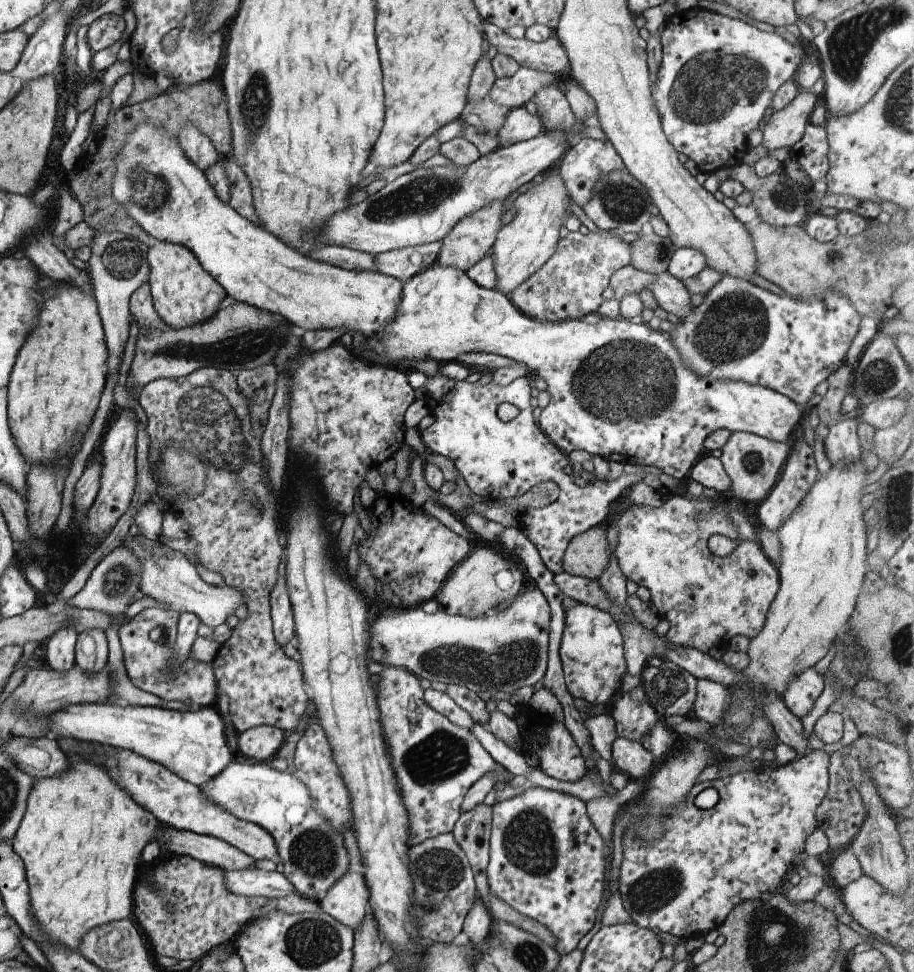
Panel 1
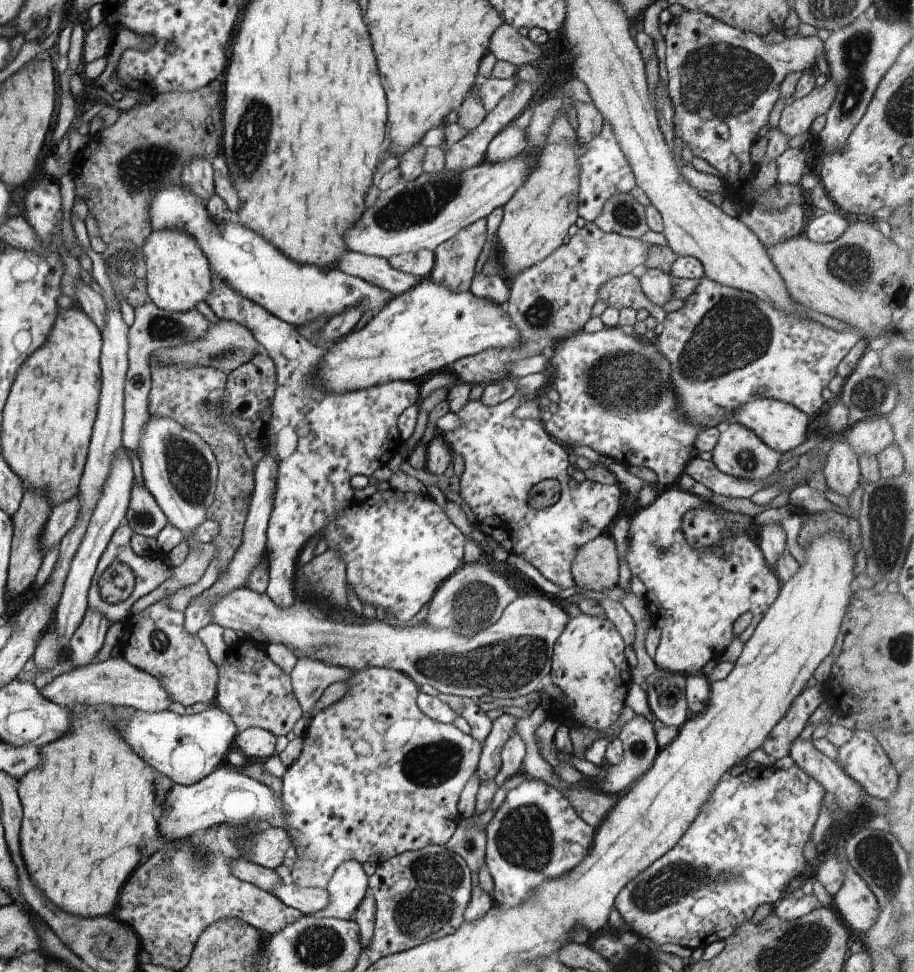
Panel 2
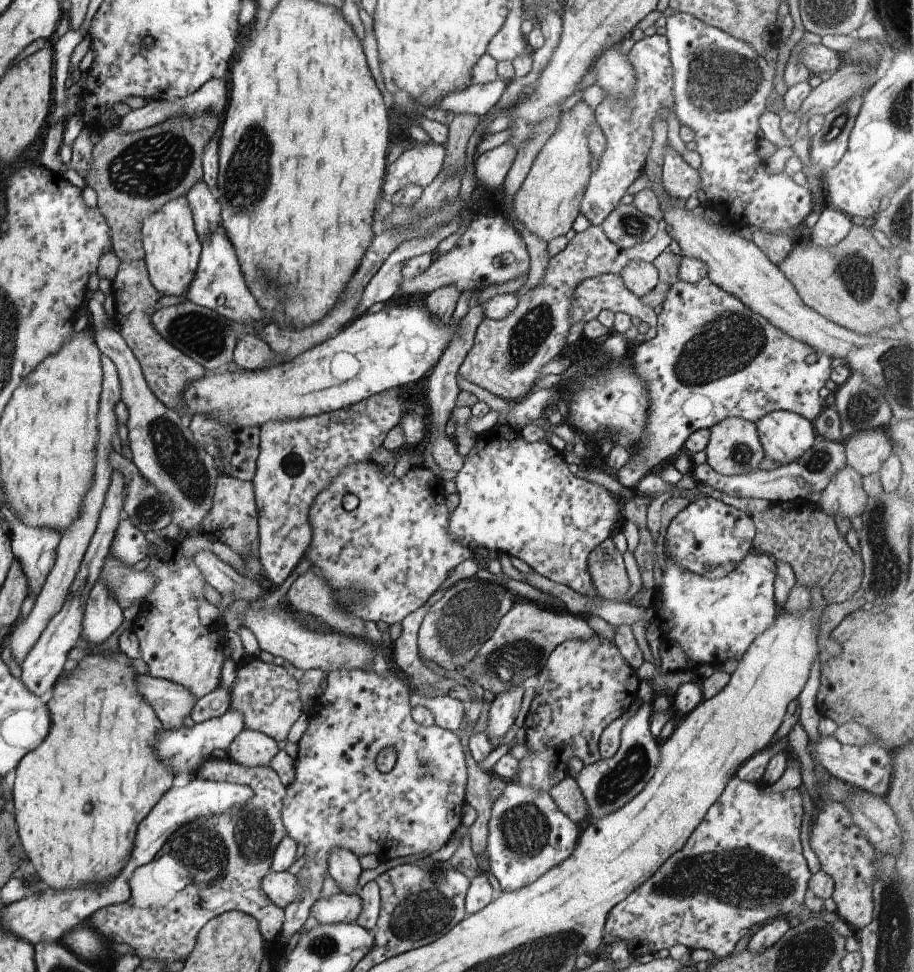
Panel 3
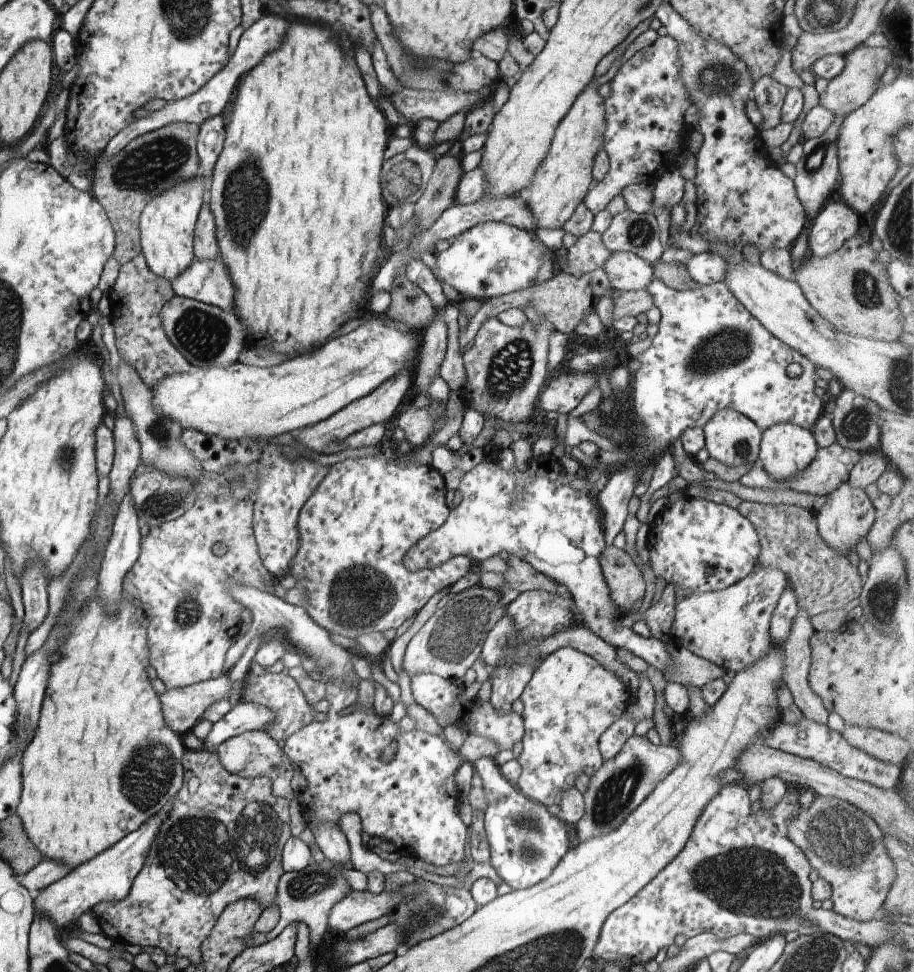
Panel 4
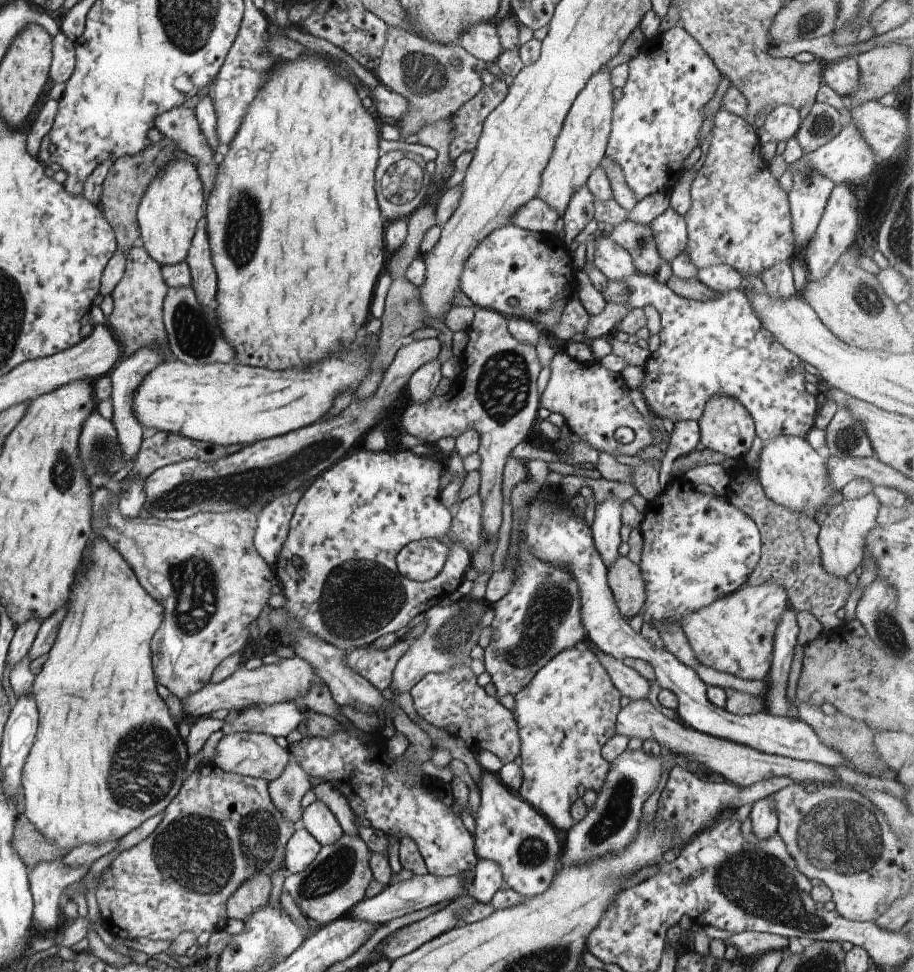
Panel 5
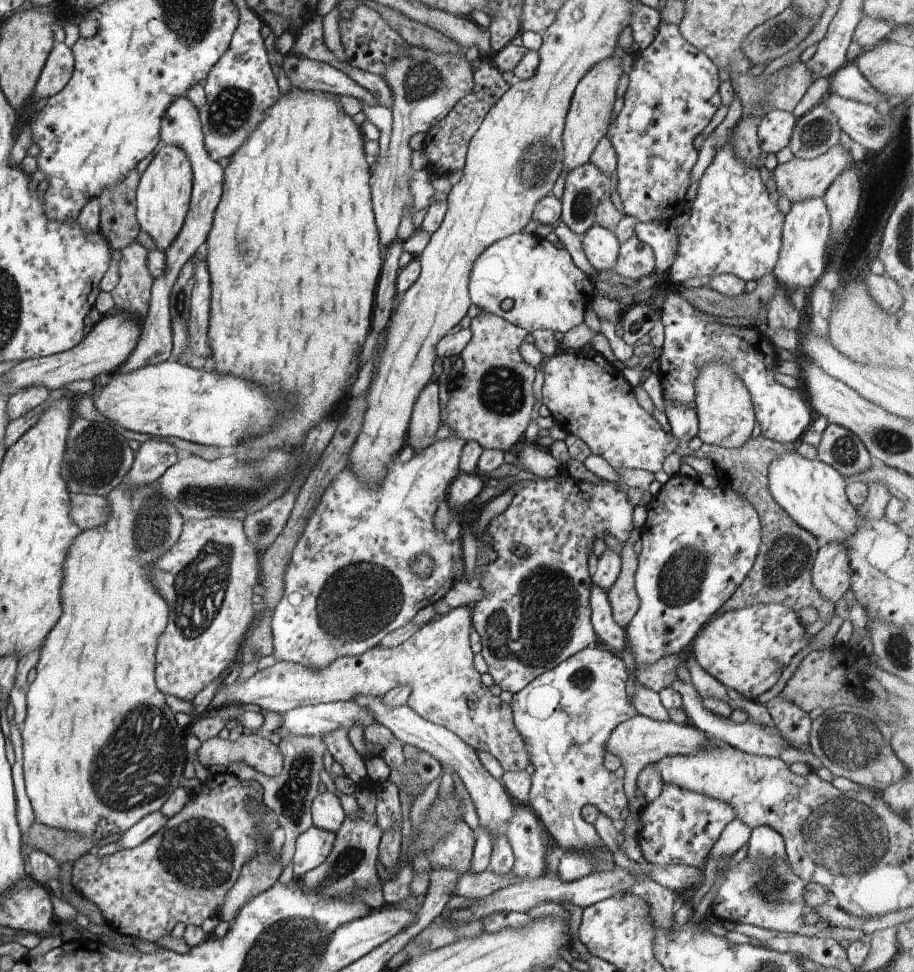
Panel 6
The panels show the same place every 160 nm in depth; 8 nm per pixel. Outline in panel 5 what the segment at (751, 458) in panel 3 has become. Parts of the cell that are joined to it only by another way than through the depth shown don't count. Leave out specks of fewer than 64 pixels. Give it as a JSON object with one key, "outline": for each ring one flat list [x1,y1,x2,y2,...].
{"outline":[[726,395,711,396,706,401,698,423,700,440,706,448,740,460,750,450,752,440,756,435,755,422,746,407,743,407,739,400]]}

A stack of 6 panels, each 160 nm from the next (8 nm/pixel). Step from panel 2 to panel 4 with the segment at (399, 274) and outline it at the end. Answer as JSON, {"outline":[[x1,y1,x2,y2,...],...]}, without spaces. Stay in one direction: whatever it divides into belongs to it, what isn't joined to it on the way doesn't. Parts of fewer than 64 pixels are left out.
{"outline":[[502,221,478,223,451,240,451,245,447,250,441,254,436,254,437,280,450,284,459,292,462,299,473,298,481,302,534,287,536,275,542,262,544,262,543,256,547,247,540,239,534,239,533,235,536,236,534,233]]}

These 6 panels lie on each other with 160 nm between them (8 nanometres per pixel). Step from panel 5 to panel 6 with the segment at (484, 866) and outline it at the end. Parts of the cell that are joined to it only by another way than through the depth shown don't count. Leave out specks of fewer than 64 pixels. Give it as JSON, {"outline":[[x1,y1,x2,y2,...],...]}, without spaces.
{"outline":[[357,697,356,702,362,707,368,707,369,711,377,718,380,725,384,725,401,743,412,745,420,751,431,754,441,766,450,766,456,772,456,776,465,784,466,790,474,803,480,829,485,829,491,836,491,863,489,870,495,873,506,874,513,870,515,856,513,848,507,839,507,825,513,816,515,801,504,788,501,780,495,779,480,762,478,752,468,746,459,736,456,736,449,728,431,723,419,714,416,714,407,704,389,709,382,697]]}

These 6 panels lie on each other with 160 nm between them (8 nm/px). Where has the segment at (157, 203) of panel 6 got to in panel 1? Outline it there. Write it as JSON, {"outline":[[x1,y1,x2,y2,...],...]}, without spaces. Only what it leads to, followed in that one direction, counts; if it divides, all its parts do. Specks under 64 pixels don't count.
{"outline":[[155,239,147,252,148,284,153,305,160,318,172,329,183,329,208,320,216,314,227,296,224,288,198,262,194,253,181,244]]}

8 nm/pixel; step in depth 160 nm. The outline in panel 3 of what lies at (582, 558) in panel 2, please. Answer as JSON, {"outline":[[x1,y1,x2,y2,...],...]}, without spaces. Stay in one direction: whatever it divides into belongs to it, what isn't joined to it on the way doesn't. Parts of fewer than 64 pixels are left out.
{"outline":[[606,538,604,542,590,552,588,556,588,574,590,574,592,586,594,586,594,592,596,592,598,598,620,600,630,588,623,555,616,549,612,538]]}

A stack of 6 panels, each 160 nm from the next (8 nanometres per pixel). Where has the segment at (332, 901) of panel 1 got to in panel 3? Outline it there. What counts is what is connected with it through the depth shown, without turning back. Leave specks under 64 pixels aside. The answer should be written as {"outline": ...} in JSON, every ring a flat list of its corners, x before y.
{"outline":[[334,848,334,852,330,852,328,856,328,871,340,893,356,894,356,886,363,869,354,852,346,848]]}

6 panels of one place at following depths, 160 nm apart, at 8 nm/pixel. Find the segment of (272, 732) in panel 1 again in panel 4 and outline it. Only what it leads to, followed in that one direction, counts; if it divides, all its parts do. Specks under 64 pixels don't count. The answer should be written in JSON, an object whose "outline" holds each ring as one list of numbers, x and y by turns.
{"outline":[[252,731,239,734,238,736,225,740,216,747,216,753,222,766,233,775,253,779,256,777,267,777,273,782,274,795,278,798,284,797,292,799,292,787,290,780,296,772,292,768,291,760,278,746,278,741,274,740,267,731]]}

